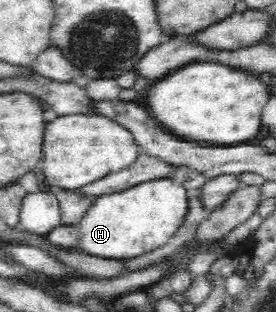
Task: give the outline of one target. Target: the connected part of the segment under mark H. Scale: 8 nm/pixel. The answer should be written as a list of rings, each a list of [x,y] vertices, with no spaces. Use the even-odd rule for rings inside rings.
[[[170,178],[152,179],[124,191],[95,196],[94,203],[77,224],[78,250],[105,259],[139,257],[170,241],[182,226],[188,209],[187,190]]]

